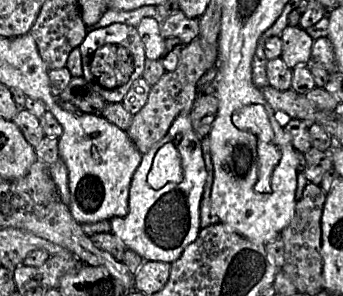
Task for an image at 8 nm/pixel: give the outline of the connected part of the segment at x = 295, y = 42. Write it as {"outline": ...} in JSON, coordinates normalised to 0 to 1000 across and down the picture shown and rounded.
{"outline":[[[837,88],[816,122],[822,135],[819,196],[845,233],[892,220],[907,203],[907,166],[915,135],[892,101],[872,88]]]}

